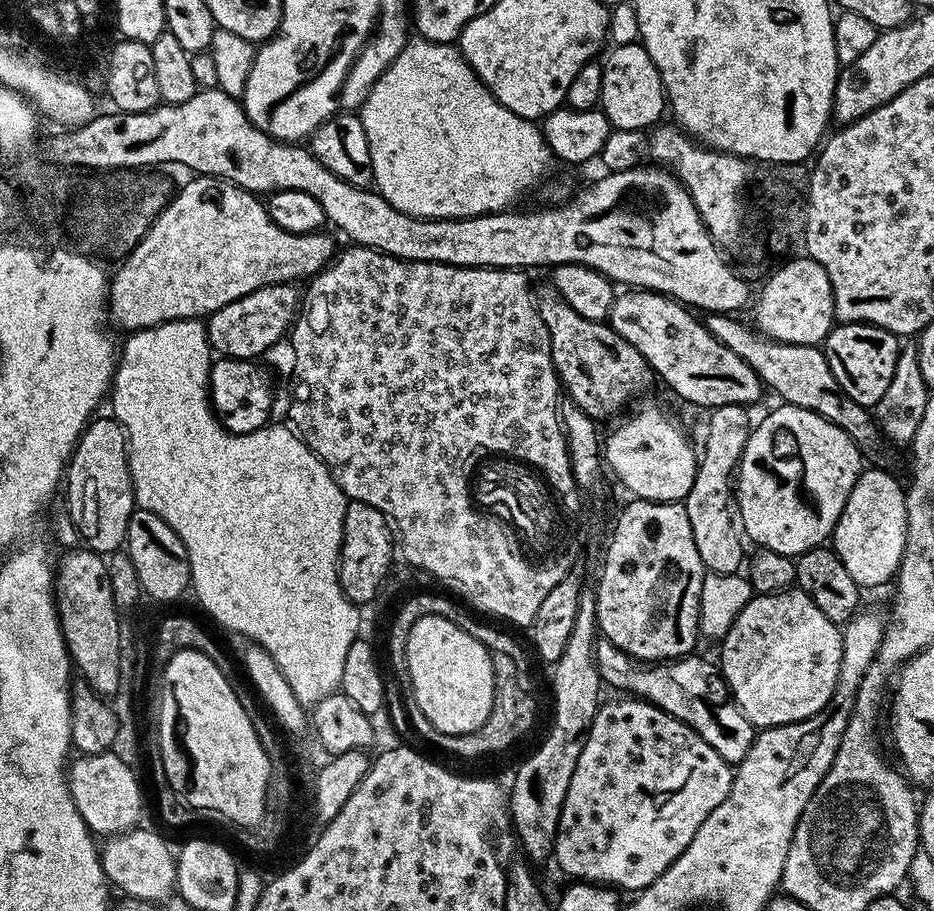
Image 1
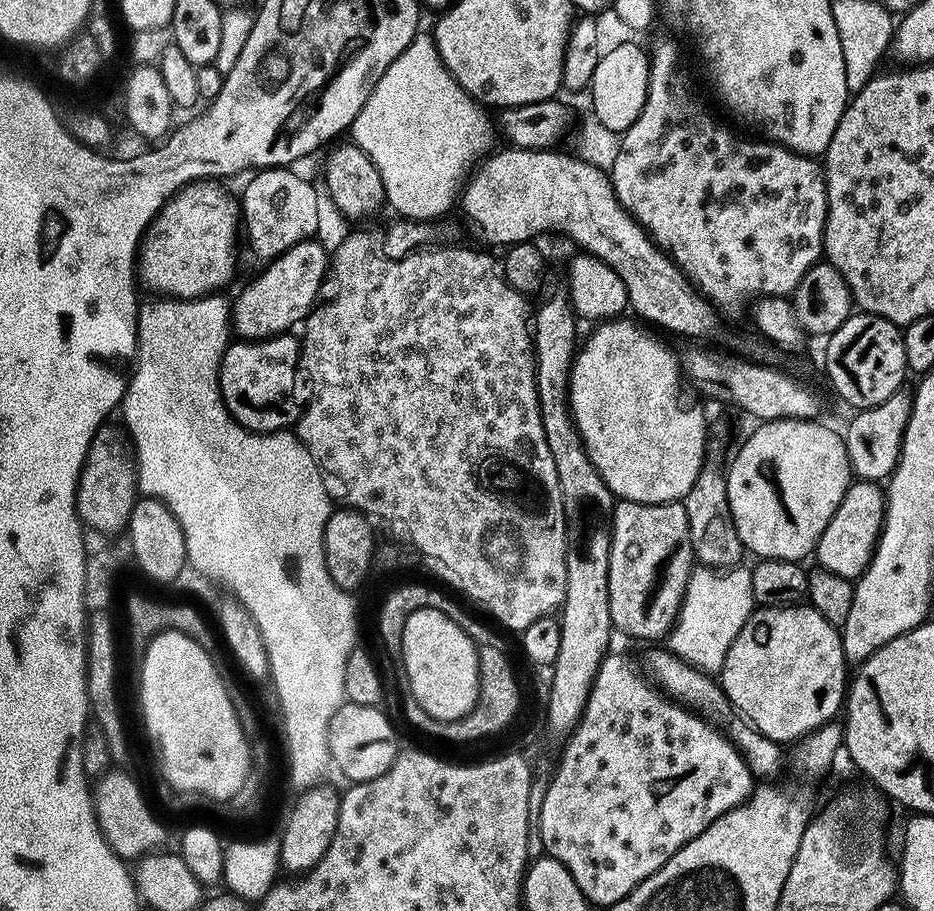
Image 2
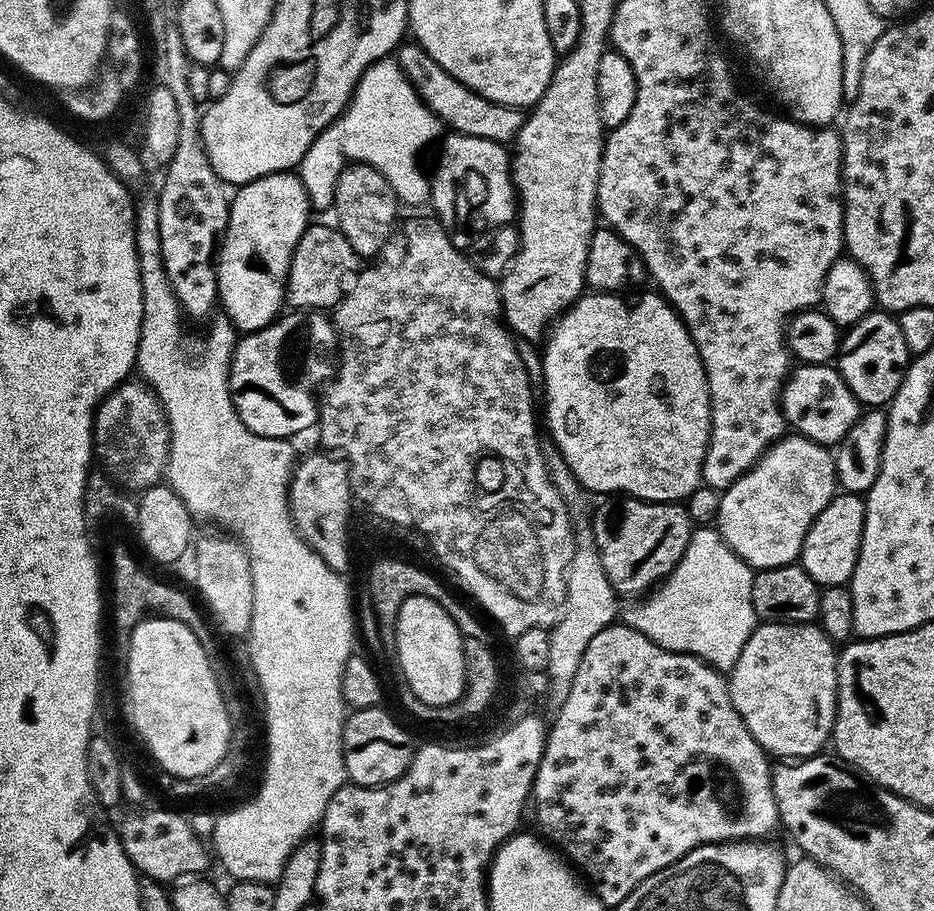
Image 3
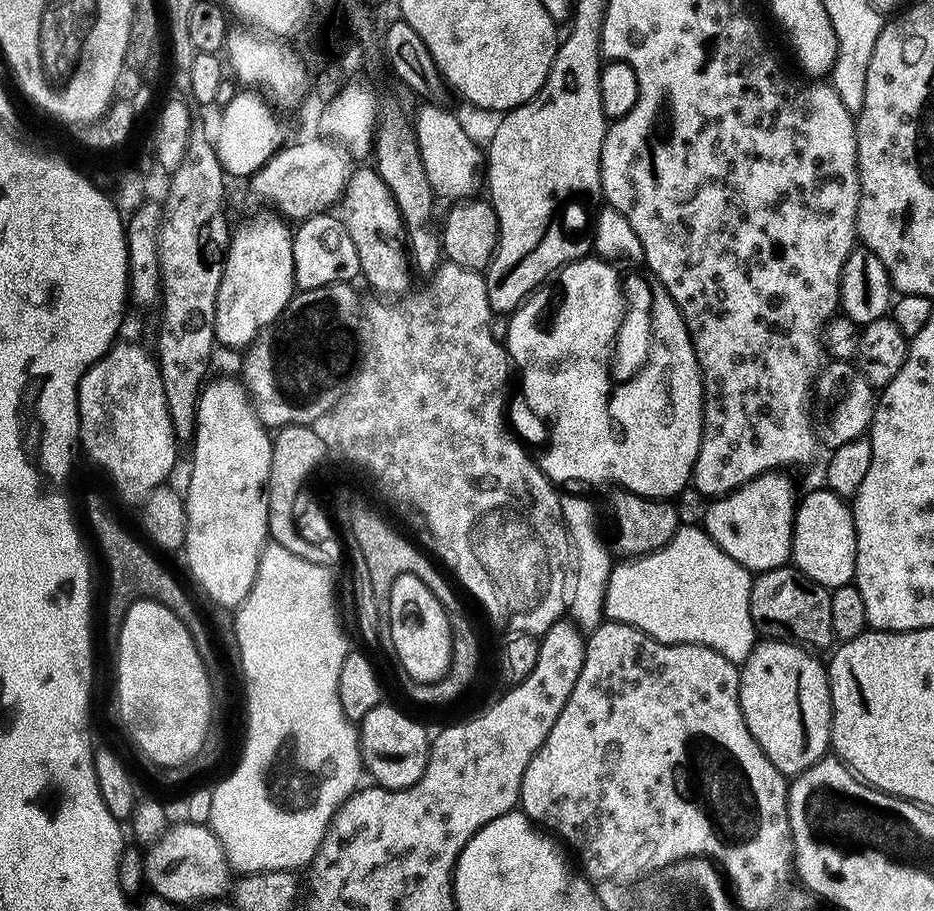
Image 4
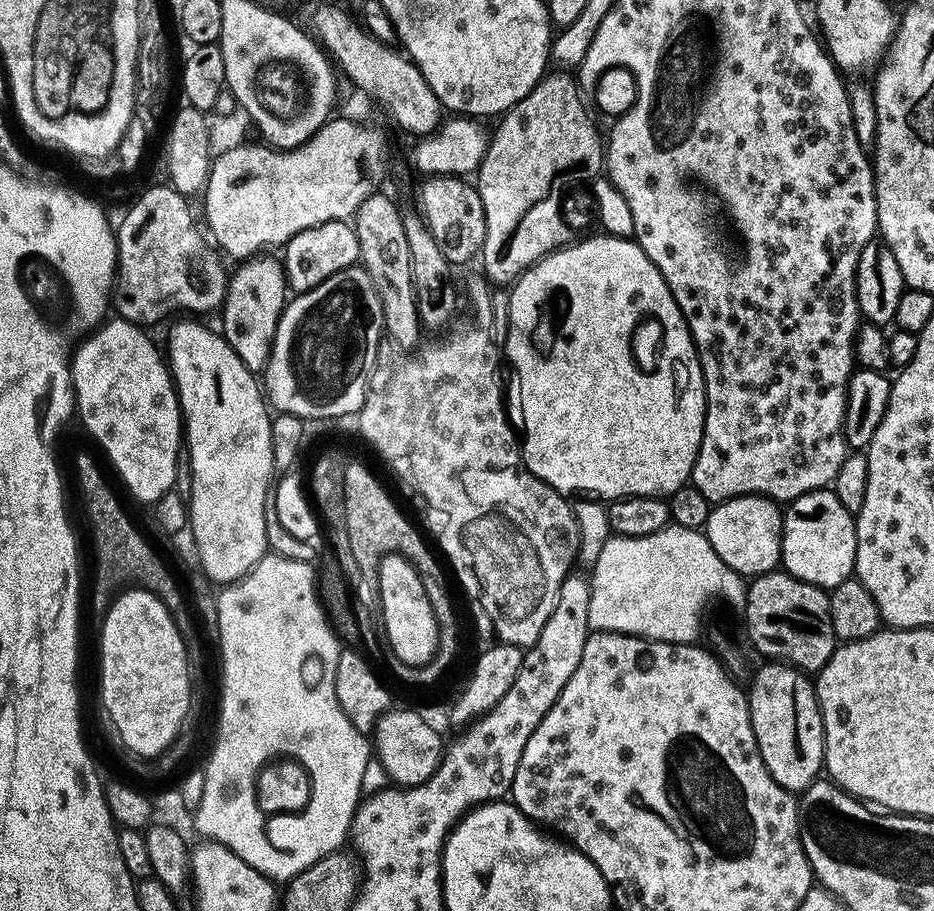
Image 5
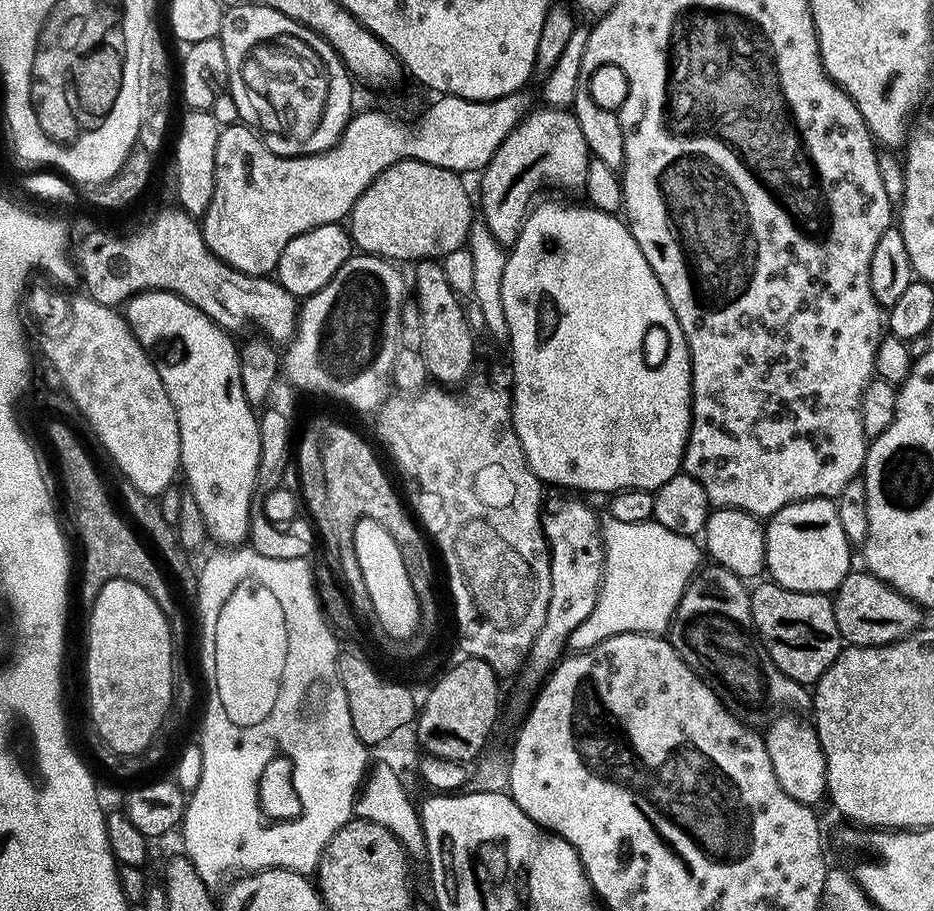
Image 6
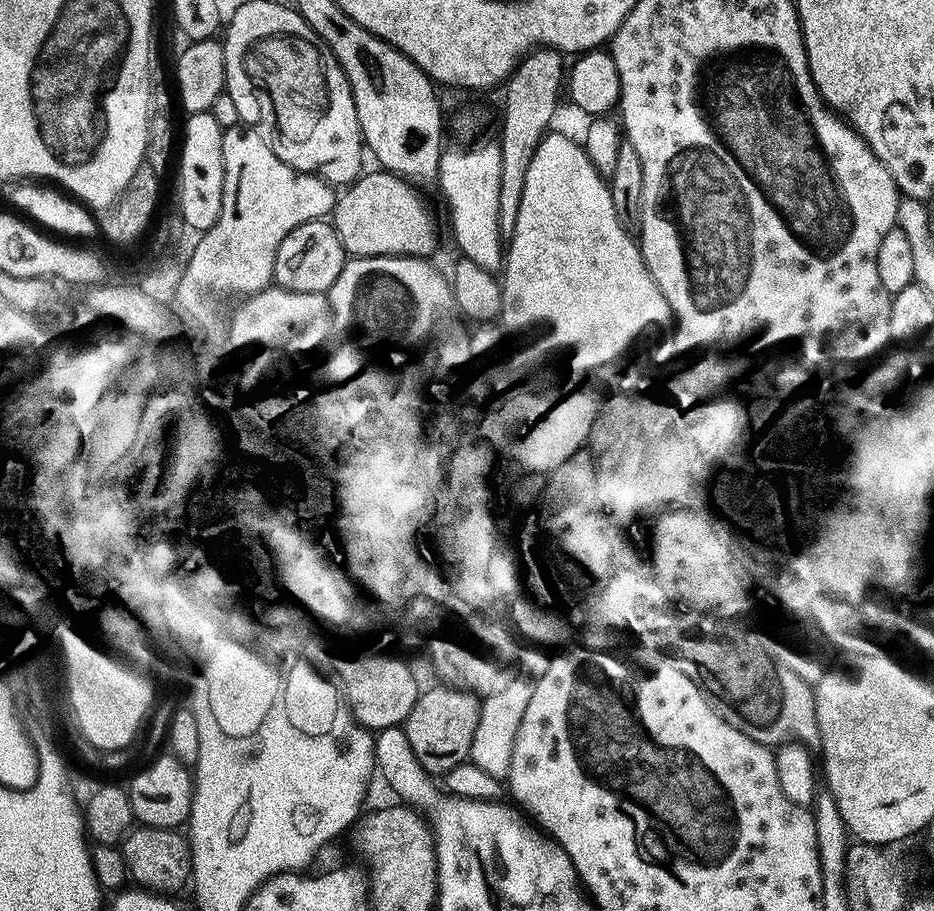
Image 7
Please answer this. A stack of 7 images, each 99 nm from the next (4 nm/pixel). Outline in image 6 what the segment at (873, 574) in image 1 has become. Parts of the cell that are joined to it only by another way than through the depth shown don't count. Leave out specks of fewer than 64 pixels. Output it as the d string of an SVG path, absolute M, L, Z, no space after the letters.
M813 498L799 500L787 504L782 510L775 512L767 521L764 533L764 563L766 572L775 583L781 584L786 590L795 592L835 593L837 586L846 578L853 567L853 545L848 543L846 530L842 530L842 521L838 519L836 500L832 498Z

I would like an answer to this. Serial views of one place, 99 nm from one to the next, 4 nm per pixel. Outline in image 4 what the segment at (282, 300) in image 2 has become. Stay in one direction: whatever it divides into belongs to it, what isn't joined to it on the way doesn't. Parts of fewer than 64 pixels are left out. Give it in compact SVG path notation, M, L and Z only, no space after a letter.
M320 212L316 216L308 217L307 220L299 221L295 229L292 248L297 289L307 290L341 282L352 282L360 276L358 250L354 250L350 230L346 230L344 221L339 215L332 215L328 212Z

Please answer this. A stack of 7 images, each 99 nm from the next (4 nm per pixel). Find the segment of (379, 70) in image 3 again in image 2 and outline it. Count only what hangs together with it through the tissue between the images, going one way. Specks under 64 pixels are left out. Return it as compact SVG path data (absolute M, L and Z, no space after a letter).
M418 34L390 62L390 66L378 78L370 98L362 106L356 121L350 129L351 143L357 144L378 166L384 183L384 199L387 207L409 220L435 221L435 216L448 212L458 200L458 193L481 158L493 151L497 129L494 120L487 116L485 105L472 97L459 82L452 77L450 70L442 62L436 49L436 41L431 35Z

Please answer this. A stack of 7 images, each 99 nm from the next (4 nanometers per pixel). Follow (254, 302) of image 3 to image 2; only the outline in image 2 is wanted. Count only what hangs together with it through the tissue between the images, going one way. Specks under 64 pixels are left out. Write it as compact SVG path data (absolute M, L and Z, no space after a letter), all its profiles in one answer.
M261 169L253 176L240 197L242 228L253 254L266 262L316 234L320 224L318 198L312 192L296 192L296 176L291 169Z

